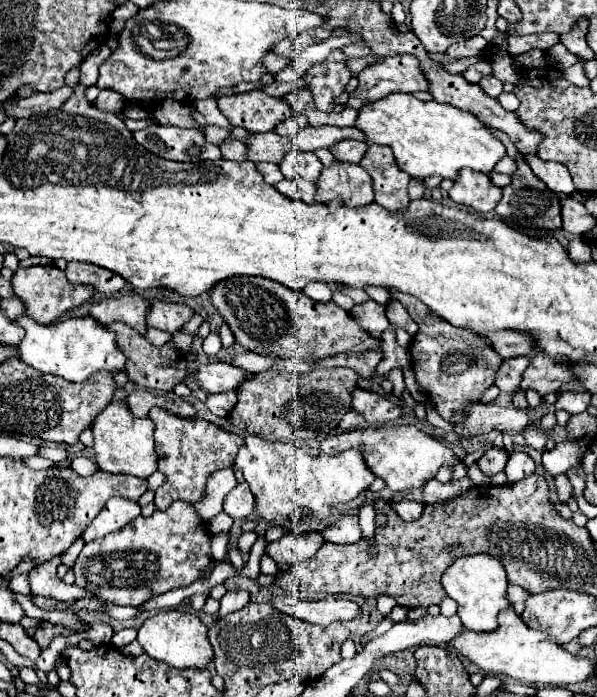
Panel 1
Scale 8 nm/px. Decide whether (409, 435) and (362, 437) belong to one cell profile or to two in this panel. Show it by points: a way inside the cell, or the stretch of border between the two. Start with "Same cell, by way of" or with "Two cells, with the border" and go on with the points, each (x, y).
Same cell, by way of (386, 432)

